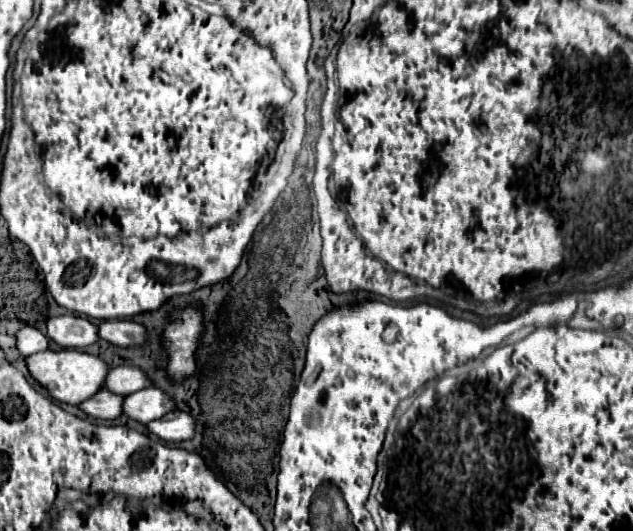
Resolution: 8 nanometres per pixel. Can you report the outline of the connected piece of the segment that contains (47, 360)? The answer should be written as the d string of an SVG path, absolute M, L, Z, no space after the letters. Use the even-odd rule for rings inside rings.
M46 349L46 351L34 353L26 357L26 365L28 365L30 377L38 381L50 393L52 399L60 403L70 403L70 405L78 405L82 403L82 399L88 399L90 395L98 393L102 389L102 379L106 377L106 371L108 371L108 365L100 357L72 351L72 349L60 349L60 351Z

